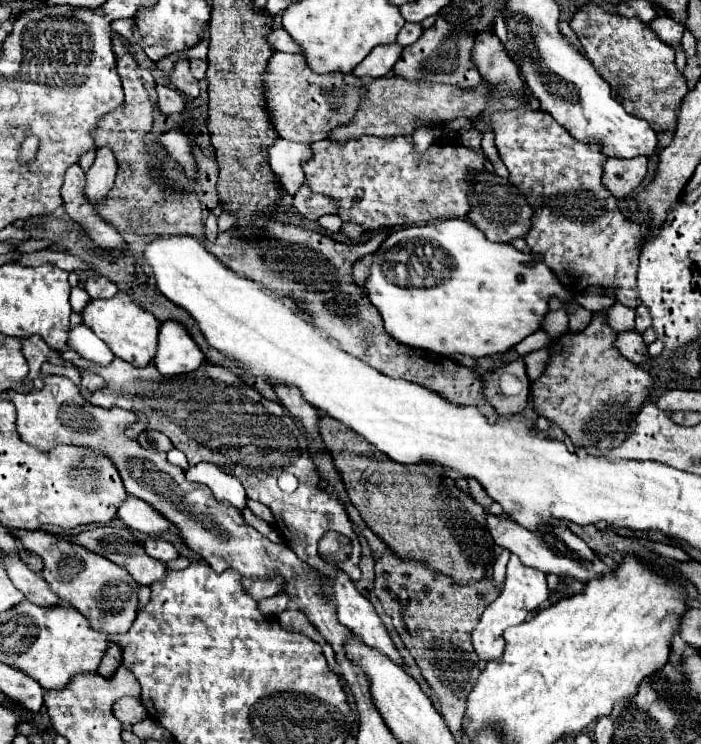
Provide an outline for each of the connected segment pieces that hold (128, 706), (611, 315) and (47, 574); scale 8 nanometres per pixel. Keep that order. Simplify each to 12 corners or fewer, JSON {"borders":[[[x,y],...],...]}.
{"borders":[[[131,696],[113,704],[119,722],[135,724],[147,718],[141,700]],[[623,304],[603,310],[617,332],[633,330],[633,310]],[[13,530],[49,588],[93,630],[125,634],[139,584],[103,556]]]}

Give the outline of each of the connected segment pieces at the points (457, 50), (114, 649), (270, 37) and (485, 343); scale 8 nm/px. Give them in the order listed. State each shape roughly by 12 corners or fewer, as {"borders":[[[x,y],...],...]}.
{"borders":[[[437,20],[403,50],[401,76],[473,90],[473,36]],[[109,642],[97,674],[111,678],[121,666],[121,646]],[[273,28],[267,42],[275,50],[299,52],[295,42],[283,28]],[[469,220],[391,232],[365,292],[401,344],[505,352],[567,292]]]}

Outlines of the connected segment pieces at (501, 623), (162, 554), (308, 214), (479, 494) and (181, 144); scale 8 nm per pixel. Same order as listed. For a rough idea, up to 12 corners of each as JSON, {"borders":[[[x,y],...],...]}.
{"borders":[[[509,558],[505,586],[485,608],[473,648],[503,654],[503,630],[545,602],[545,574]],[[149,538],[143,548],[151,558],[169,562],[179,556],[163,538]],[[303,184],[293,206],[307,220],[337,214],[339,202]],[[469,480],[469,496],[483,508],[493,500],[483,492],[477,480]],[[183,130],[165,132],[159,142],[189,178],[195,160]]]}

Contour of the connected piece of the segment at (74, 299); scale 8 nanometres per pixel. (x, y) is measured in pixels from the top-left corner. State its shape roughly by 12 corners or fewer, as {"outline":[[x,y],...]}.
{"outline":[[83,288],[71,290],[70,304],[73,312],[80,313],[89,296]]}

